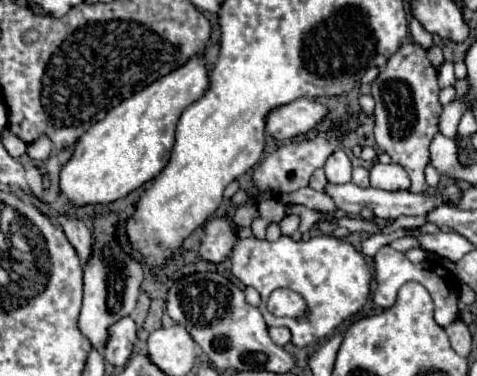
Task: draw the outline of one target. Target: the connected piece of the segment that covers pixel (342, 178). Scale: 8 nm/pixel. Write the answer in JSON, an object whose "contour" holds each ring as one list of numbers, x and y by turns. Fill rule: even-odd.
{"contour":[[336,150,326,166,324,166,324,172,326,172,326,178,330,184,346,184,350,182,350,174,352,174,352,166,350,166,350,158,346,156,344,150]]}

